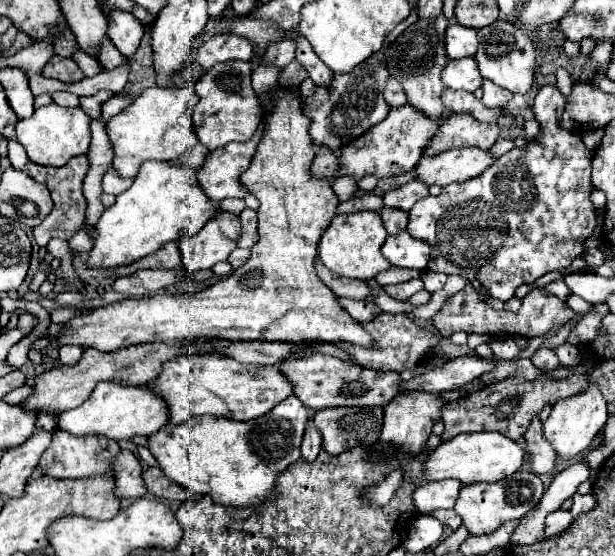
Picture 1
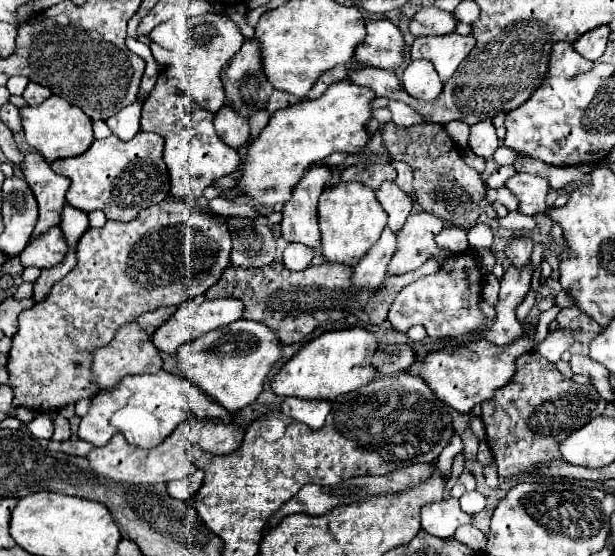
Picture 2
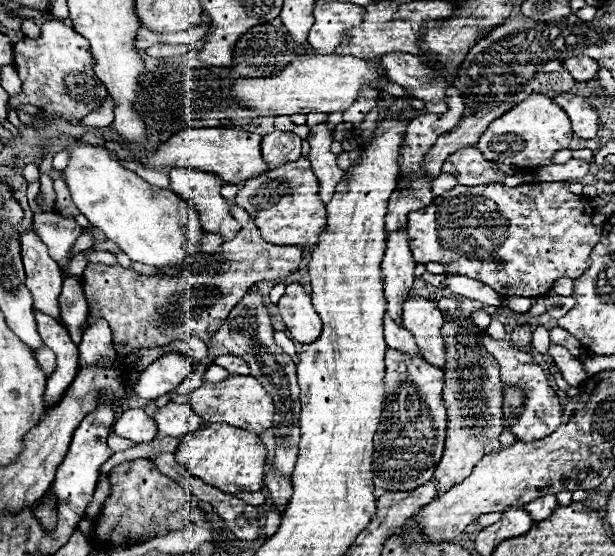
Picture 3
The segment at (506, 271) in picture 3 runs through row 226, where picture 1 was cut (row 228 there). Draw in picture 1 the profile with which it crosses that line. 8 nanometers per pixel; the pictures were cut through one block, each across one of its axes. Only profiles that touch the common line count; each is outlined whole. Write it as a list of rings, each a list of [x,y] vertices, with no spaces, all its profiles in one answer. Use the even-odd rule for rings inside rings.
[[[554,84],[542,86],[534,98],[534,116],[542,130],[534,142],[528,142],[524,150],[512,148],[502,154],[486,172],[474,180],[454,182],[444,186],[438,196],[418,200],[410,214],[408,232],[416,238],[424,238],[432,248],[428,270],[442,274],[458,274],[468,282],[478,280],[488,296],[496,300],[510,300],[516,288],[522,284],[534,284],[540,276],[564,270],[576,256],[584,252],[584,244],[594,236],[598,228],[598,214],[590,202],[590,156],[592,150],[584,146],[578,134],[560,128],[566,98]]]

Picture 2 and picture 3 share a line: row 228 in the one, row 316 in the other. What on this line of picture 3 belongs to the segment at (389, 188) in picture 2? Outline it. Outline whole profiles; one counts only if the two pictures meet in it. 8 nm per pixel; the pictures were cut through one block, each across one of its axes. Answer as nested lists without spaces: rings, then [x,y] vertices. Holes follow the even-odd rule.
[[[406,230],[390,232],[386,240],[386,254],[382,260],[384,296],[388,300],[388,314],[398,324],[402,324],[402,300],[406,300],[408,290],[412,288],[416,266],[418,262],[408,248]]]

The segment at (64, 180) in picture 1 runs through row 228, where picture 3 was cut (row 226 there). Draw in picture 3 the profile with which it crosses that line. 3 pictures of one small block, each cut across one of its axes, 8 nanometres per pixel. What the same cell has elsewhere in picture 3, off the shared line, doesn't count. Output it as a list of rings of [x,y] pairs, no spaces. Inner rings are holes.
[[[56,212],[34,214],[34,230],[40,236],[40,240],[48,246],[50,256],[66,268],[68,264],[68,252],[76,238],[82,234],[82,228],[76,224],[74,218],[62,218]]]

